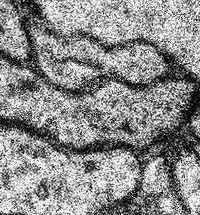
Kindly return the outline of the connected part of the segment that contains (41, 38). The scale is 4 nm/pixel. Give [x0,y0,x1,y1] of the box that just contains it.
[29,24,171,92]

